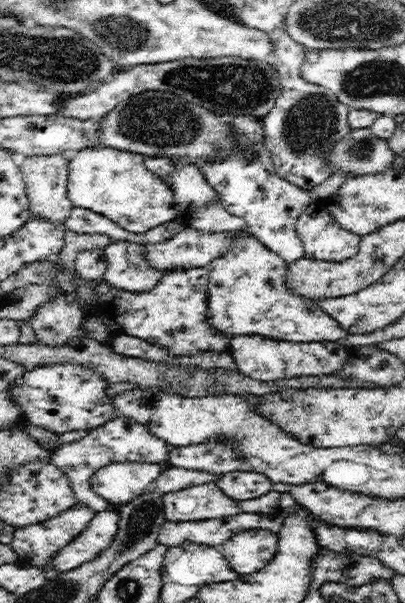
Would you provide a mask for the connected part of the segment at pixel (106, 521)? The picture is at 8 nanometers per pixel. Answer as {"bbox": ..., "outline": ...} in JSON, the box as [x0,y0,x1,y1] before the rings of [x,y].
{"bbox":[54,510,119,573],"outline":[[[117,510],[95,514],[86,530],[73,540],[57,557],[54,567],[58,573],[78,570],[80,566],[90,564],[104,550],[109,549],[119,531],[119,514]]]}

